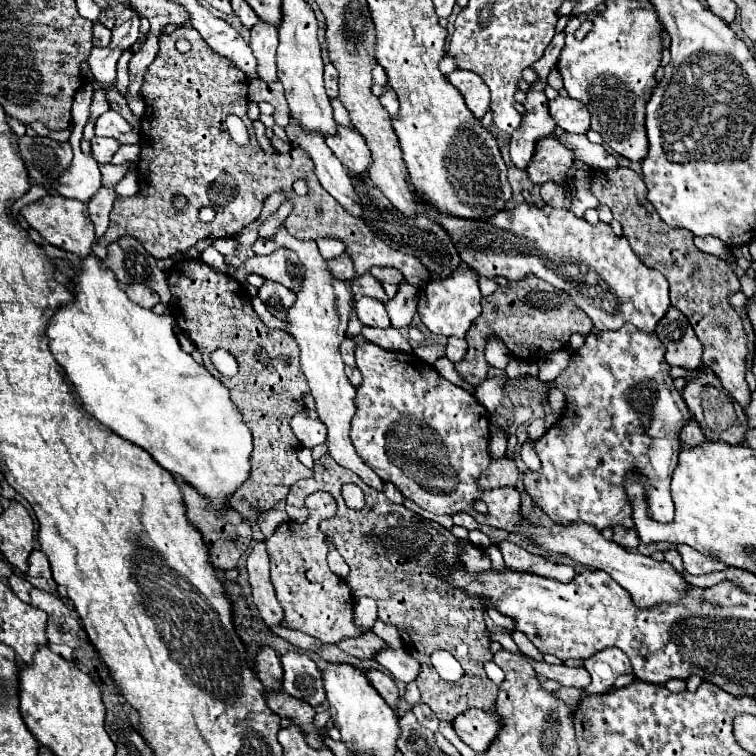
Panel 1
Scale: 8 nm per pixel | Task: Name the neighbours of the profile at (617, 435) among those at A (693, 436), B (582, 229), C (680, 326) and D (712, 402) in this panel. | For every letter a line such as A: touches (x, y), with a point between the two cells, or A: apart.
A: touches (681, 430)
B: touches (624, 325)
C: touches (665, 348)
D: touches (686, 405)

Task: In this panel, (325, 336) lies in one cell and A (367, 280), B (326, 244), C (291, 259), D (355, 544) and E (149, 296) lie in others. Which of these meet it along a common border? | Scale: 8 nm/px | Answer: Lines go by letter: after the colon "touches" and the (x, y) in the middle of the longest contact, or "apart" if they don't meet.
A: touches (351, 290)
B: touches (319, 251)
C: touches (300, 262)
D: touches (354, 472)
E: apart

